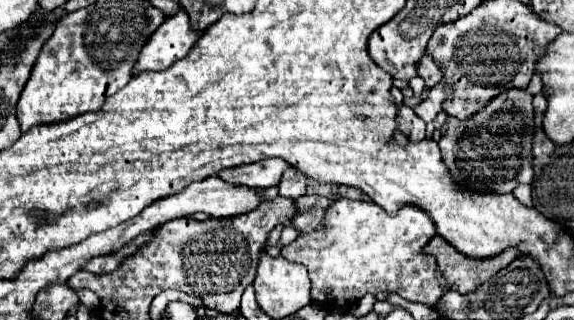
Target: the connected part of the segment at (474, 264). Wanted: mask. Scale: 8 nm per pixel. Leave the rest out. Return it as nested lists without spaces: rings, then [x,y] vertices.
[[[435,235],[425,245],[425,255],[435,255],[437,267],[447,279],[447,287],[465,295],[489,281],[497,271],[507,267],[519,253],[515,249],[507,249],[491,259],[469,259],[455,251],[451,245],[447,245],[445,239]]]

